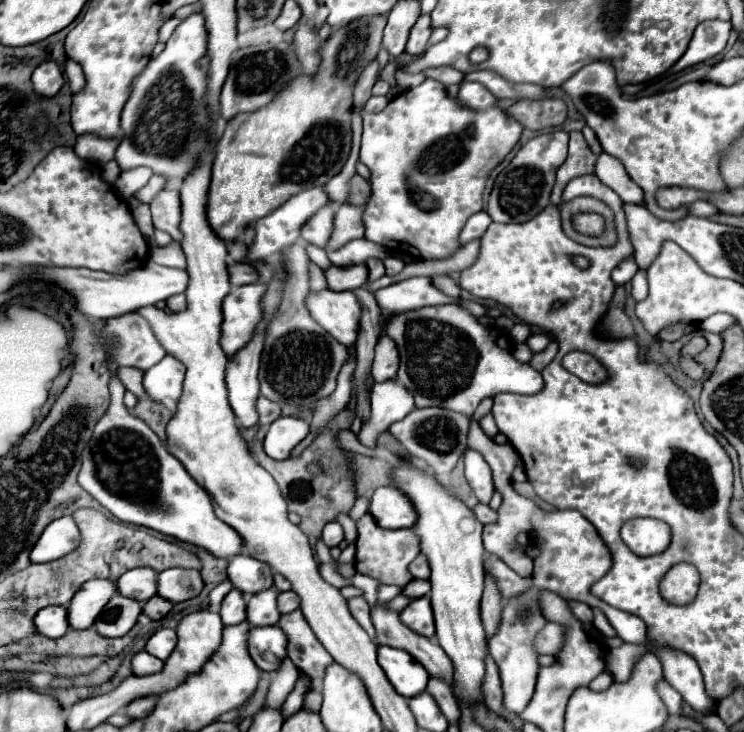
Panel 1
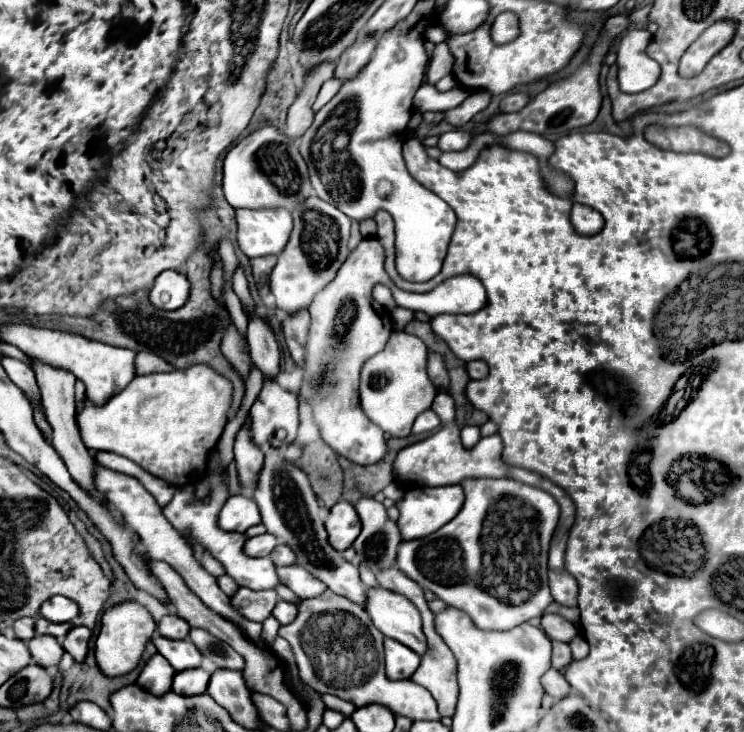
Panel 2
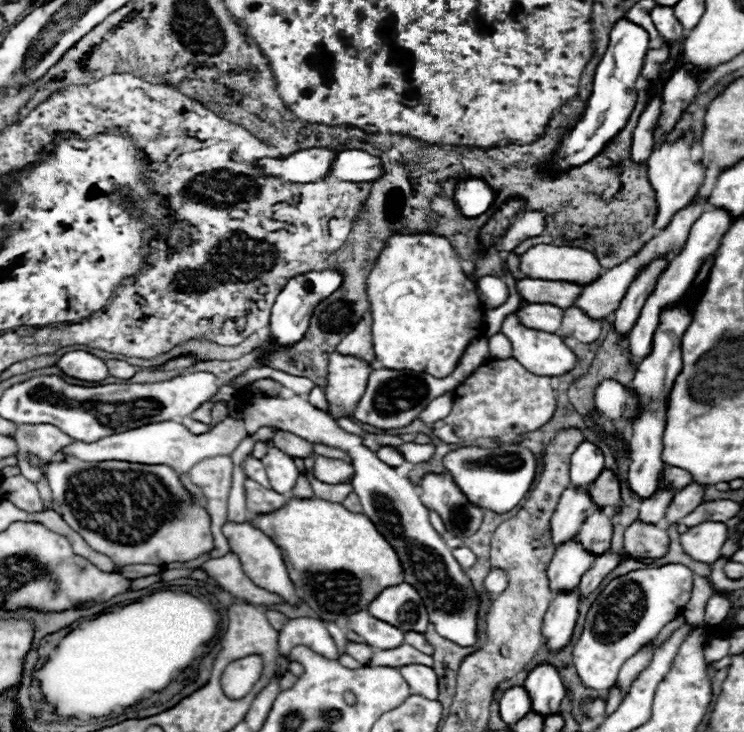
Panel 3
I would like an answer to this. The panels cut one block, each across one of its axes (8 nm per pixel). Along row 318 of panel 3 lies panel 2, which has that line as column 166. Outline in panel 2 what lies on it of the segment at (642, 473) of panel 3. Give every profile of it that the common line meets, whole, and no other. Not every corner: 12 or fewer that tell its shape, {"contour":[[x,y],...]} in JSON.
{"contour":[[154,654],[138,676],[138,686],[162,696],[170,692],[174,668]]}

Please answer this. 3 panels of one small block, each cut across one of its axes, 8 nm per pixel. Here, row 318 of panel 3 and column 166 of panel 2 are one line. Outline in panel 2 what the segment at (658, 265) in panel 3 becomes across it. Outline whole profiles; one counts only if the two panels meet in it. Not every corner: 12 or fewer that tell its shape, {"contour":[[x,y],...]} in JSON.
{"contour":[[176,614],[158,622],[158,632],[172,640],[188,636],[190,626]]}

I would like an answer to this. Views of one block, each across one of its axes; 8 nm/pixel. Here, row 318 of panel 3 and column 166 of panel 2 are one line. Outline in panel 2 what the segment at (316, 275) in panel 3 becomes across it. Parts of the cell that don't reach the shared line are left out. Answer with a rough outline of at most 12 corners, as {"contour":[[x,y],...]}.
{"contour":[[166,270],[150,290],[162,310],[184,306],[190,294],[186,274]]}

